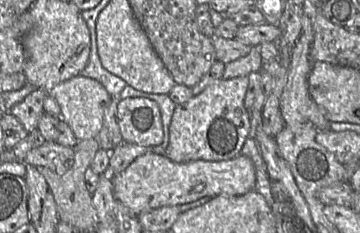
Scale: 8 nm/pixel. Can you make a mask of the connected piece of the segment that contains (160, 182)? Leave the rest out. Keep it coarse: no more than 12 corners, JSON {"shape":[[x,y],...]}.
{"shape":[[147,152],[112,176],[134,214],[254,189],[245,155]]}

